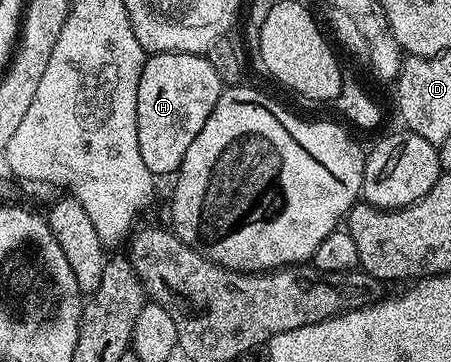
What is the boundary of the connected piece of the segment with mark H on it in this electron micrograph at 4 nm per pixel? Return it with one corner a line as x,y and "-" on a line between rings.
157,52
145,59
142,78
138,78
138,151
153,177
171,177
179,172
190,142
206,126
206,118
210,118
221,91
218,70
210,66
207,55

